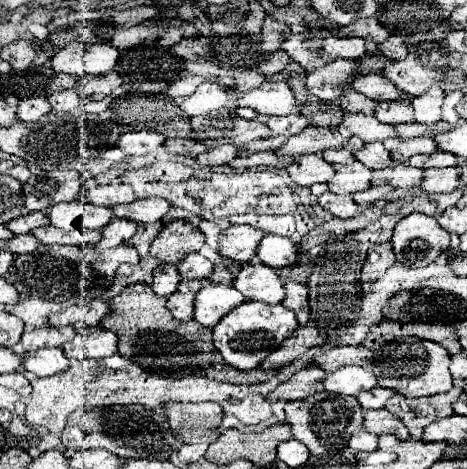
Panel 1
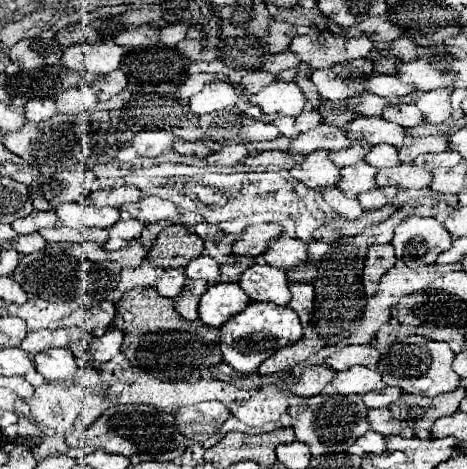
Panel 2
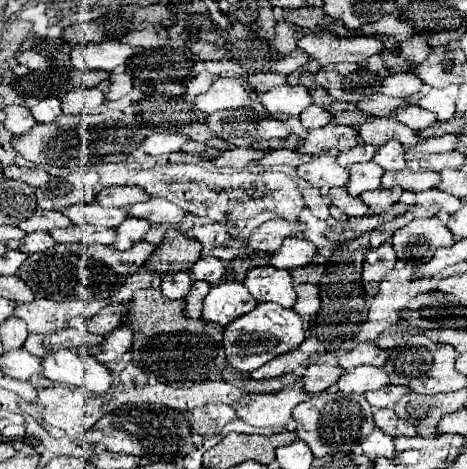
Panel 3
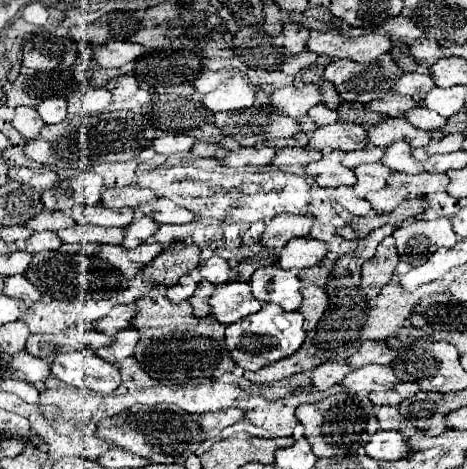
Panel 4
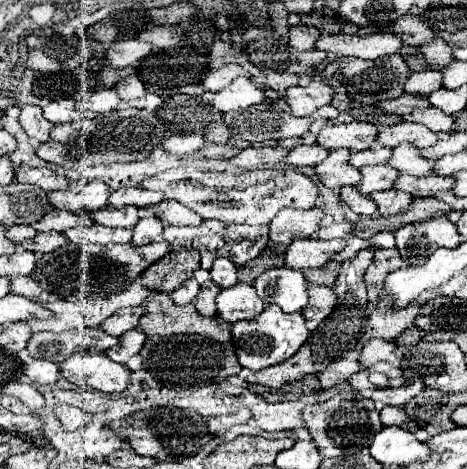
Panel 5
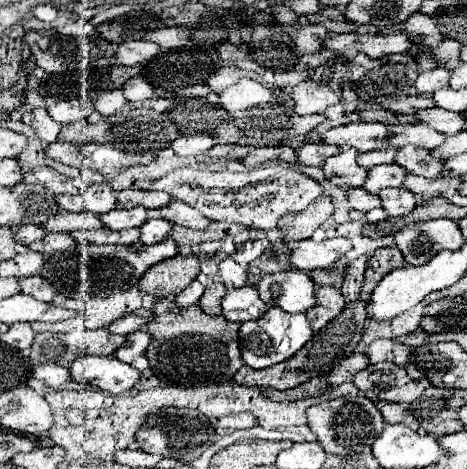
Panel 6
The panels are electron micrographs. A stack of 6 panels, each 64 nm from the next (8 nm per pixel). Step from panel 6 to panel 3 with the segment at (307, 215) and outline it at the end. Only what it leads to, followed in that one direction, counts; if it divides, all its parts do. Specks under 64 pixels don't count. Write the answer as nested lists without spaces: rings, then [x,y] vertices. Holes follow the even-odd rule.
[[[270,220],[264,222],[260,228],[252,230],[246,244],[252,252],[264,252],[264,254],[274,254],[282,240],[296,234],[302,236],[304,226],[300,222],[288,222],[288,220]]]

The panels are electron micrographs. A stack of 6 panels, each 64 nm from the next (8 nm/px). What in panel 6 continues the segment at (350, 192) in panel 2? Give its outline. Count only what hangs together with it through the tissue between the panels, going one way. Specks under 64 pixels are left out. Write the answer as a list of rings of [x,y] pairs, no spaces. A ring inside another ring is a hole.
[[[398,164],[388,166],[372,166],[368,168],[368,176],[364,182],[364,190],[370,194],[378,194],[382,188],[398,188],[404,182],[404,168]]]

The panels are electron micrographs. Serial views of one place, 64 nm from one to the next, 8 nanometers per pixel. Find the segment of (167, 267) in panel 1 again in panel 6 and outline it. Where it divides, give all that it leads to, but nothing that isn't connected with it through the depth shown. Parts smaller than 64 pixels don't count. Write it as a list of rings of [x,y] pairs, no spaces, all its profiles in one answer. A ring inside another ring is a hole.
[[[192,280],[174,300],[176,300],[178,306],[192,306],[192,304],[196,304],[200,300],[202,292],[204,292],[204,286],[198,280]]]

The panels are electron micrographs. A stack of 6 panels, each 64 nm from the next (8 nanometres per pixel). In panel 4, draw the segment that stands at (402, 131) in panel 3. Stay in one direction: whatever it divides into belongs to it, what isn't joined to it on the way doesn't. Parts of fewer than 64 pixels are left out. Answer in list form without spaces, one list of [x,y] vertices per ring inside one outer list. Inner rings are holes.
[[[386,118],[380,124],[368,128],[368,142],[380,148],[386,148],[394,140],[404,140],[412,148],[422,148],[430,142],[430,138],[432,136],[426,130],[418,130],[412,124],[408,124],[408,120],[402,118]]]

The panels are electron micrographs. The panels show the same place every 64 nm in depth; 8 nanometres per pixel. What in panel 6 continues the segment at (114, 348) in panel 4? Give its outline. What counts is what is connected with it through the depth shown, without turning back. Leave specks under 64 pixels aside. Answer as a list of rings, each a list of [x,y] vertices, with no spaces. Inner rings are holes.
[[[146,330],[132,332],[126,336],[126,342],[114,352],[114,358],[118,358],[120,362],[132,362],[136,356],[146,352],[148,344],[150,344],[150,336]]]

